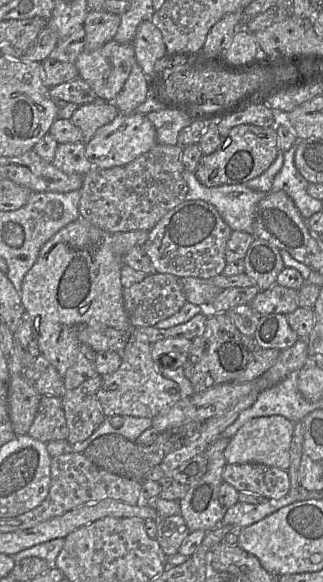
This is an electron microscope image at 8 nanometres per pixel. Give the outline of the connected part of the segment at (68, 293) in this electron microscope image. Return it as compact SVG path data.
M80 217L58 231L41 248L37 260L24 277L19 294L30 318L33 338L37 339L40 354L62 377L74 364L82 345L77 338L78 325L109 326L116 330L133 329L124 308L124 287L121 283L123 256L132 247L143 246L148 234L149 231L144 230L108 233Z

